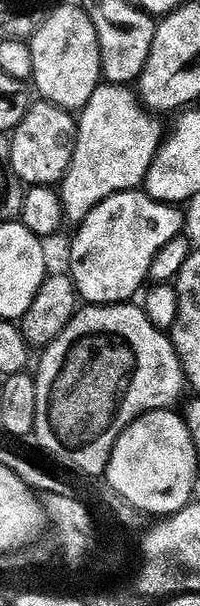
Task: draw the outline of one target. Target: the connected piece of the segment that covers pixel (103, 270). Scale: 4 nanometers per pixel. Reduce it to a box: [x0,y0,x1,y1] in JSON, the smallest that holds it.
[69,189,184,305]

